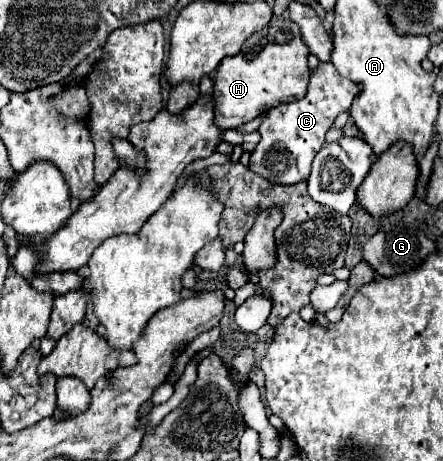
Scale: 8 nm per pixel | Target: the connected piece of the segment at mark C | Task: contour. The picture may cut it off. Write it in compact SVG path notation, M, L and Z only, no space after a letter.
M319 64L319 68L311 74L305 98L271 108L271 112L267 112L267 116L259 124L257 130L261 134L261 140L251 152L249 170L261 174L273 184L295 184L307 180L311 172L311 162L321 150L327 130L341 112L351 110L351 102L355 96L357 86L343 78L333 68L333 64Z

